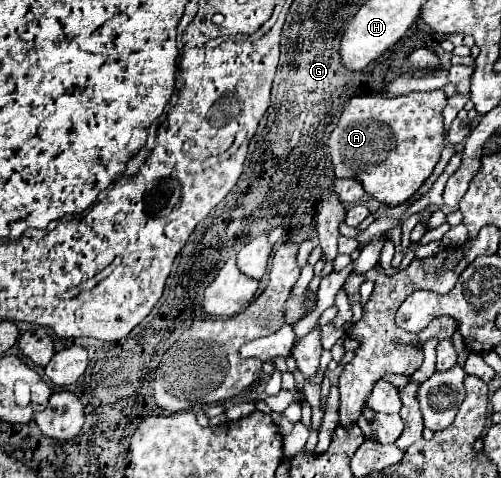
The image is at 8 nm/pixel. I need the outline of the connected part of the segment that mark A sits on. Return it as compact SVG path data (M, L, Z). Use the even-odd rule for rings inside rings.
M442 90L410 92L394 98L384 98L382 92L350 98L328 142L334 178L356 178L382 206L394 208L406 202L440 160L444 148L442 110L446 100Z

